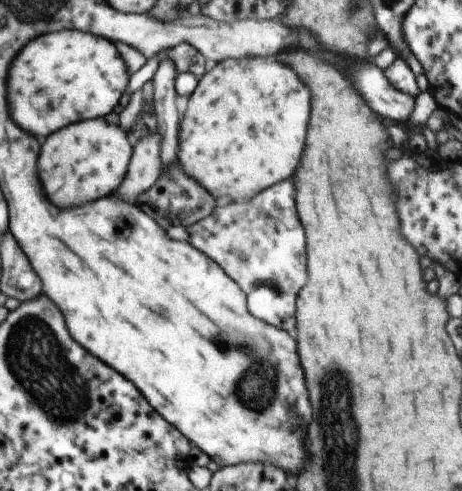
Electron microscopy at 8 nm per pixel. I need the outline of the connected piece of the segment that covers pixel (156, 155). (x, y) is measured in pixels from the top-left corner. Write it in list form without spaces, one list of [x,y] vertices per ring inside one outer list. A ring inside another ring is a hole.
[[[157,132],[140,137],[133,148],[131,162],[121,185],[113,192],[113,196],[125,203],[135,203],[135,198],[149,189],[160,178],[162,165],[160,162],[161,138]]]

